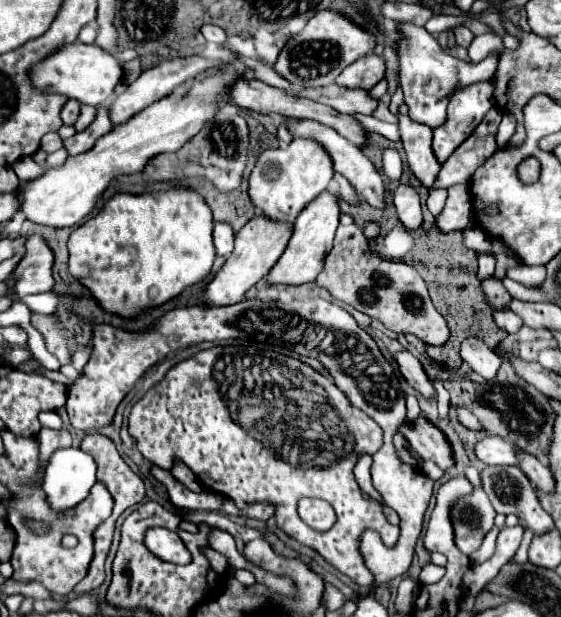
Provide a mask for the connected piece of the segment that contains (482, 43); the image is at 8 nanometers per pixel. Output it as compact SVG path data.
M487 31L485 35L479 35L471 41L469 57L471 57L473 63L479 63L479 61L483 61L483 57L487 57L487 53L493 53L495 49L499 49L499 53L505 51L501 35L493 33L493 31Z

